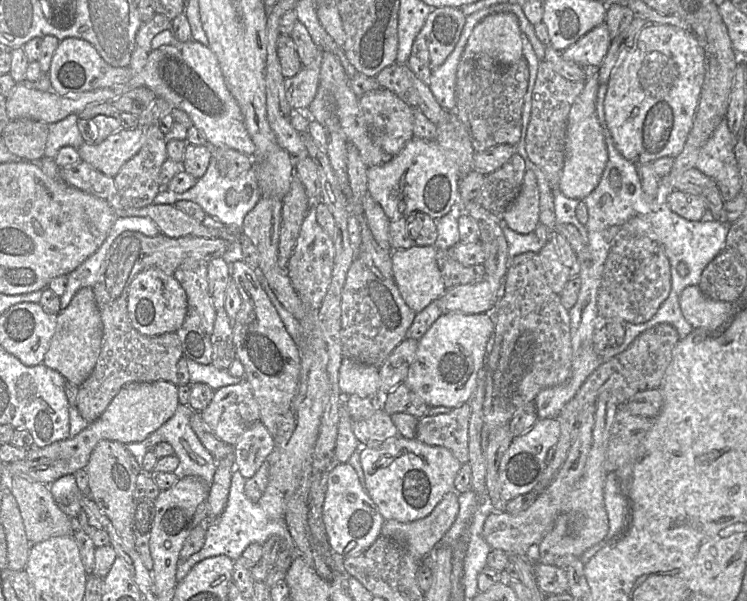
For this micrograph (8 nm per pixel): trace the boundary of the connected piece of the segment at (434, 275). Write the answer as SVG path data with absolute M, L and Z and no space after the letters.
M413 246L406 250L392 250L393 278L405 303L415 313L421 312L430 303L439 299L446 291L433 246Z

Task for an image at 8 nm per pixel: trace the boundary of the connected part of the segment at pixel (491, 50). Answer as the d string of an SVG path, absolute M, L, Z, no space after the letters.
M513 13L490 14L473 28L459 62L465 75L478 55L489 55L504 66L523 57L521 30Z

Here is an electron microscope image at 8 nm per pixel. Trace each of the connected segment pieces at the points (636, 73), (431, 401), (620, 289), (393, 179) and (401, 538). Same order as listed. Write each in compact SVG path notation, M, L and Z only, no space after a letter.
M645 25L607 83L605 121L620 154L635 165L678 156L693 124L704 76L704 50L691 30Z
M443 313L418 340L416 355L404 383L430 407L453 409L467 403L490 353L493 333L491 313Z
M625 236L611 247L597 293L601 320L618 319L639 324L649 321L671 289L670 263L661 244L645 236Z
M413 137L392 159L367 170L367 188L390 221L407 218L415 212L439 219L459 200L459 169L455 155L436 140Z
M446 493L429 515L424 518L399 522L384 520L381 534L403 543L420 561L435 551L436 544L453 524L459 509L459 493Z

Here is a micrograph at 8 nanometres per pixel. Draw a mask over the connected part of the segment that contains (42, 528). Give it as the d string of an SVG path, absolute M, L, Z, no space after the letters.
M13 476L10 479L10 491L18 504L30 544L72 535L70 517L54 501L49 485Z

